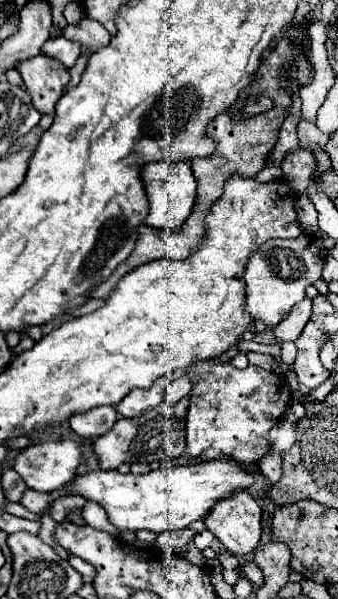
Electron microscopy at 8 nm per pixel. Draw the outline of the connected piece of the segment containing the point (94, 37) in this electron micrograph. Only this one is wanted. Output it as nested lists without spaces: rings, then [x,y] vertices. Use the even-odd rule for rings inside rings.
[[[83,18],[75,26],[63,28],[63,36],[69,38],[69,40],[81,42],[83,50],[91,50],[91,52],[95,52],[97,48],[109,44],[109,40],[111,40],[111,34],[99,22],[89,20],[89,18]]]

